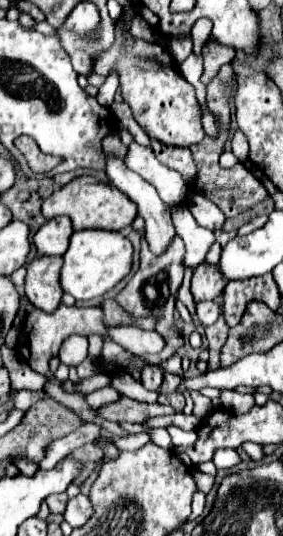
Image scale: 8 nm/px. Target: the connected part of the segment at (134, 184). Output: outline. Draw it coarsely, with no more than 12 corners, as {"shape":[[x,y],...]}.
{"shape":[[106,154],[106,178],[146,220],[144,238],[154,256],[176,232],[154,186]]}

